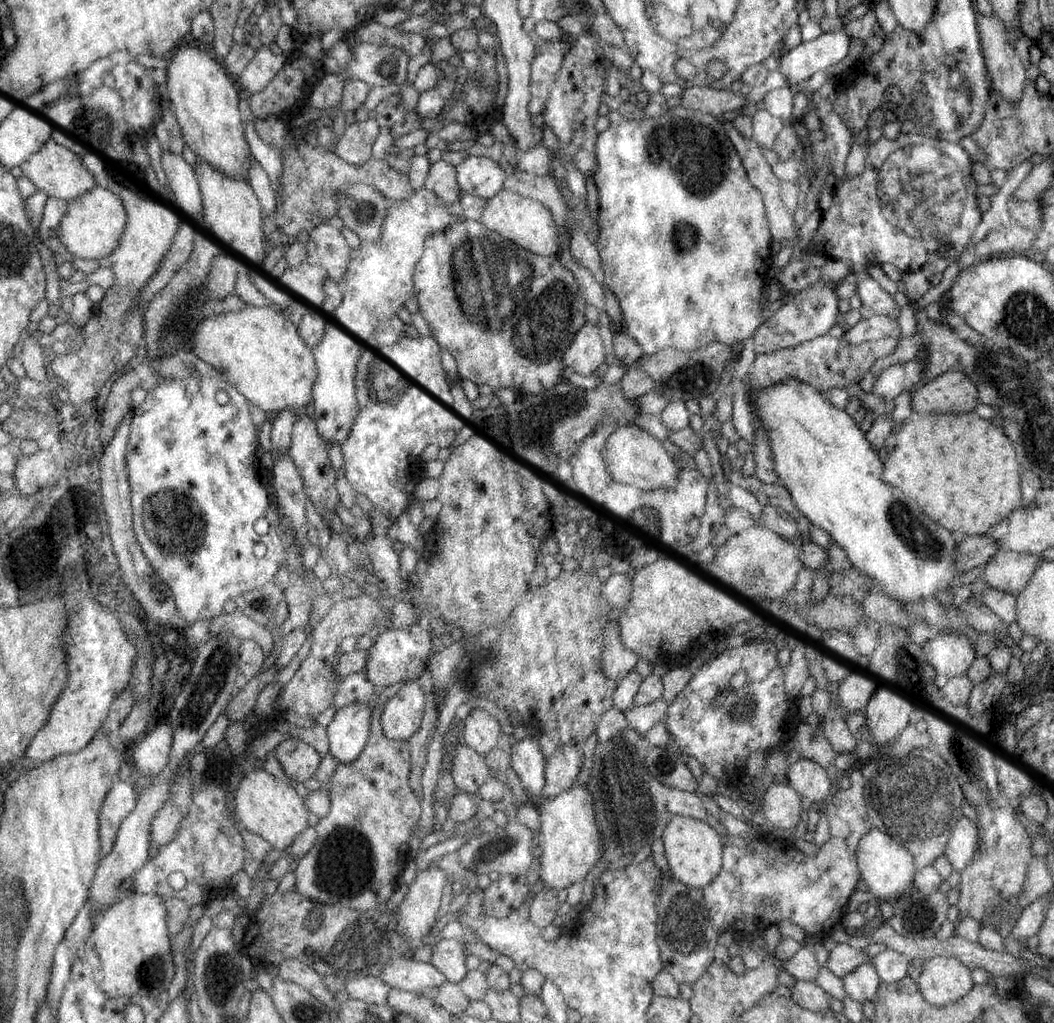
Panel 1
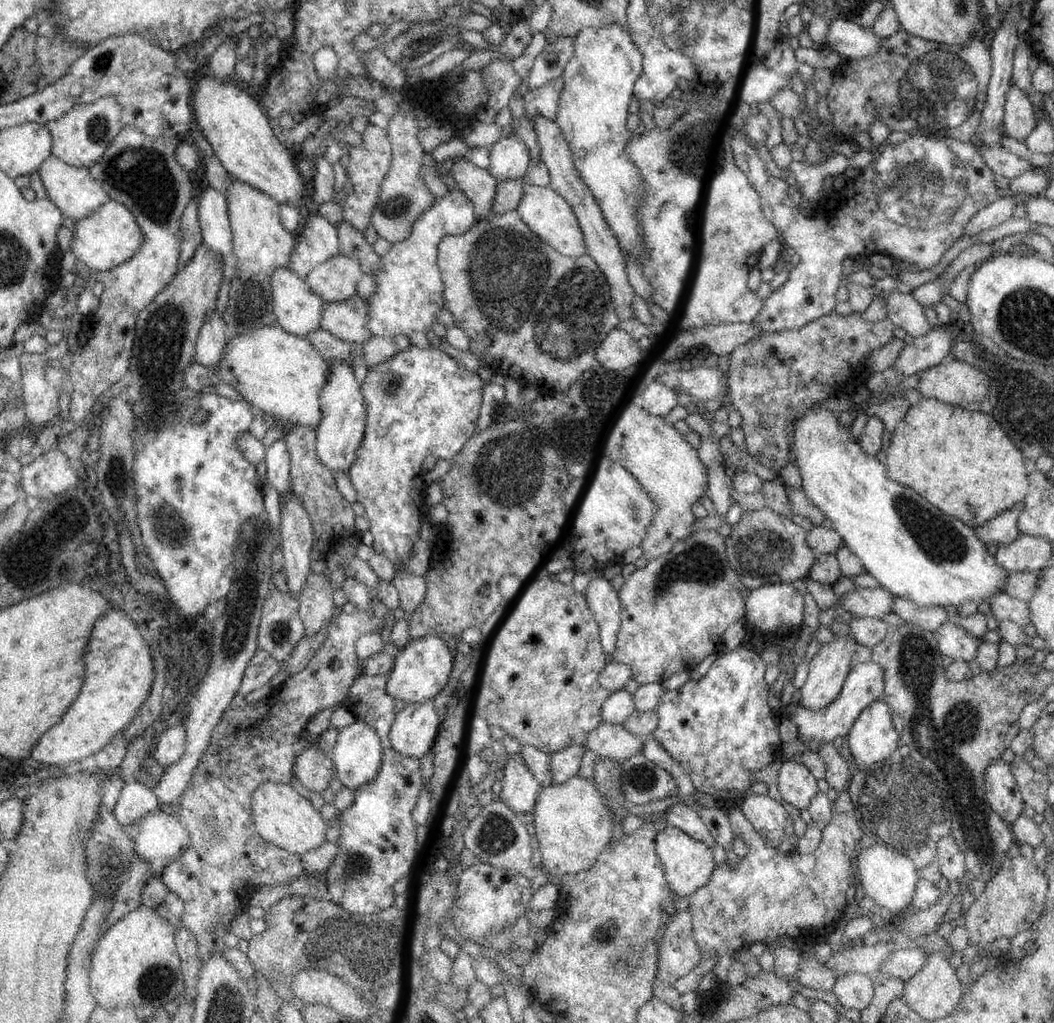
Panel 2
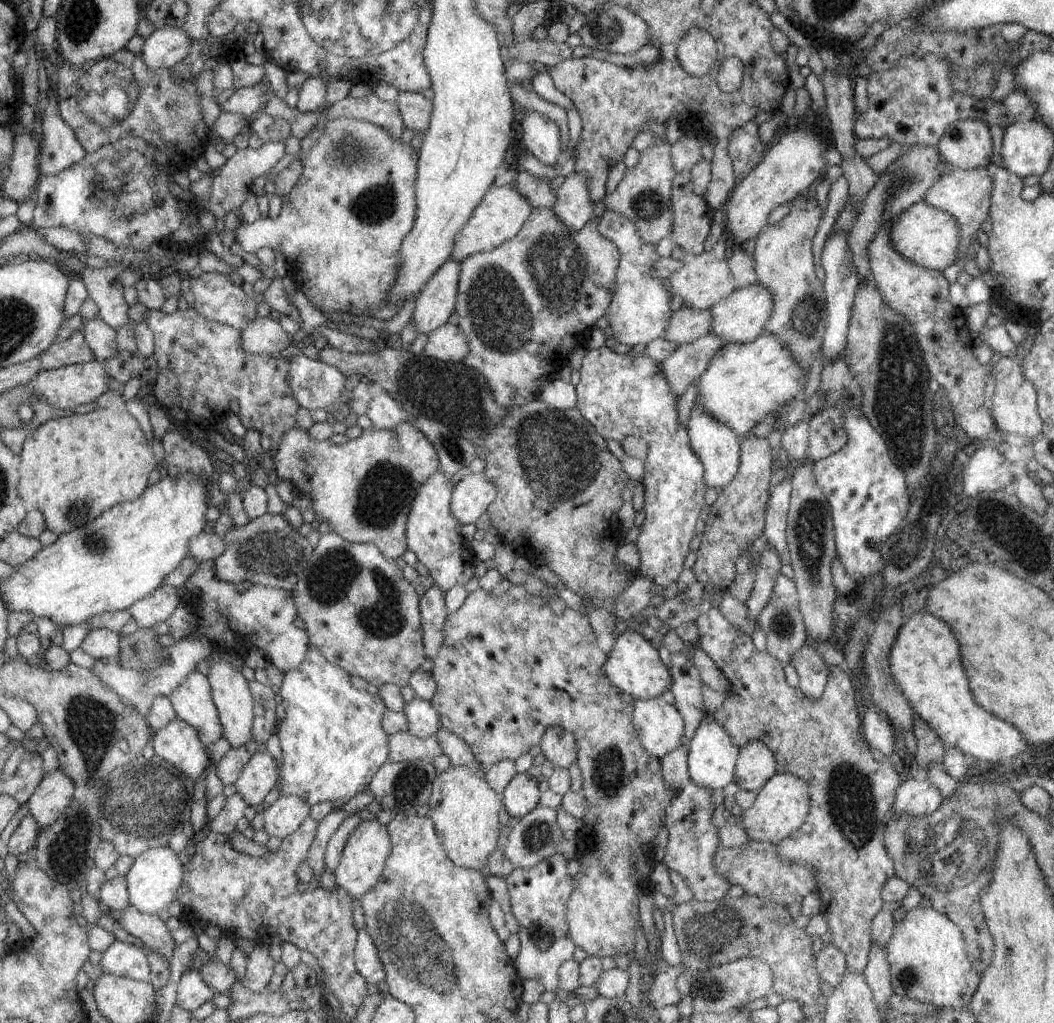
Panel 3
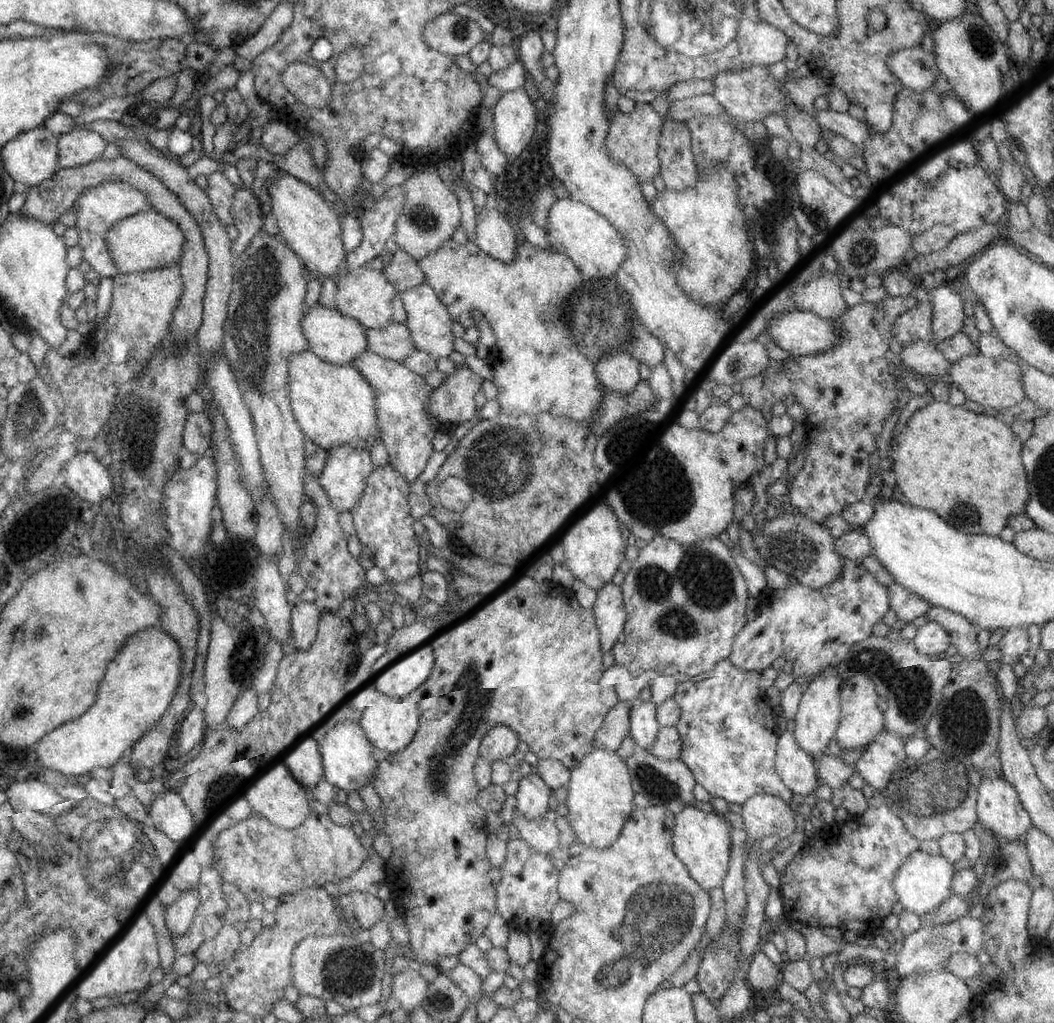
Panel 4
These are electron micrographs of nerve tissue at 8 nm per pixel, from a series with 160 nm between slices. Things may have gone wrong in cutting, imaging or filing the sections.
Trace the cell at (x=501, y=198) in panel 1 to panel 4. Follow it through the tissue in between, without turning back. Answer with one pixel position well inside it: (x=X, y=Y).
(x=597, y=248)

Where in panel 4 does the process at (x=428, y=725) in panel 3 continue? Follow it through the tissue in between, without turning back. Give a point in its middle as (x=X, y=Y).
(x=644, y=727)

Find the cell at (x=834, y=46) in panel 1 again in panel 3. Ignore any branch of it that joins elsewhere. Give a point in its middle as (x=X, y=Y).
(x=165, y=48)

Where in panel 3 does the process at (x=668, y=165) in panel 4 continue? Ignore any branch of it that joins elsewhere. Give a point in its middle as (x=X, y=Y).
(x=370, y=108)

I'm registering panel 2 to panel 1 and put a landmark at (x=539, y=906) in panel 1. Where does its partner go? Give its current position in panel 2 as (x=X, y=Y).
(x=524, y=908)

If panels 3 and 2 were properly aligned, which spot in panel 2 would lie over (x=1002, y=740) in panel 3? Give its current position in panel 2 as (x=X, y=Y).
(x=57, y=742)

